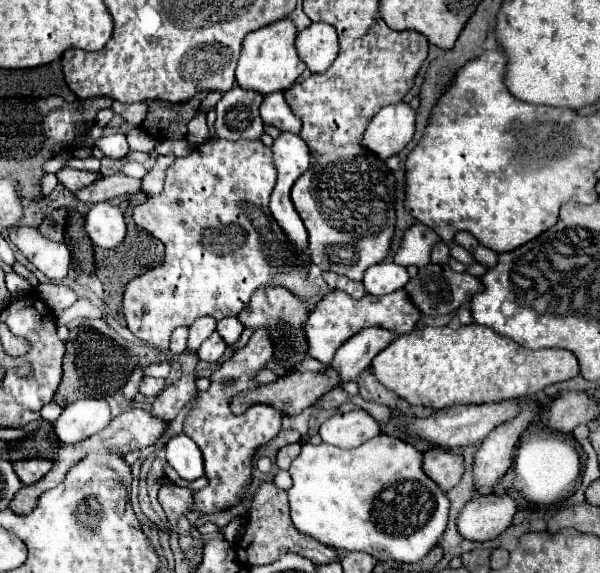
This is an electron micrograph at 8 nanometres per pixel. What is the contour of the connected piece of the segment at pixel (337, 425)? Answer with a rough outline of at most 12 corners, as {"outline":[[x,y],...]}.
{"outline":[[364,409],[336,413],[320,427],[322,441],[360,447],[380,433]]}

